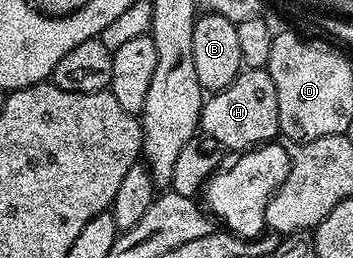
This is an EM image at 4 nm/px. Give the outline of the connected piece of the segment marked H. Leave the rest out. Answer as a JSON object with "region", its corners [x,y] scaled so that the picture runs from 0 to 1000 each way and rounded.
{"region":[[[700,260],[657,329],[603,357],[572,403],[567,508],[598,558],[688,593],[790,535],[793,391],[782,391],[782,314],[751,260]]]}

